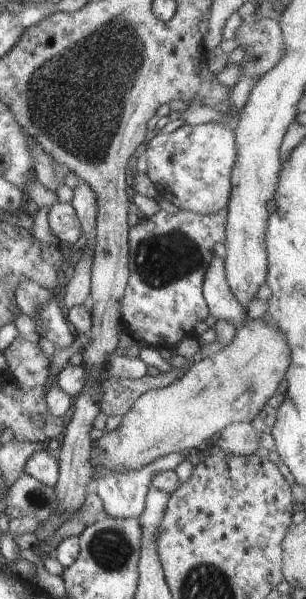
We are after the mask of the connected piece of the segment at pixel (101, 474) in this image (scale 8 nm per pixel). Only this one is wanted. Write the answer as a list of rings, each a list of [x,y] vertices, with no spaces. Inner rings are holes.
[[[192,451],[178,452],[175,454],[168,454],[167,456],[155,459],[148,465],[141,468],[127,469],[127,470],[111,470],[104,466],[98,466],[95,469],[93,479],[95,479],[96,492],[103,501],[104,513],[115,518],[133,518],[139,517],[144,511],[146,498],[149,489],[152,487],[151,481],[155,473],[173,470],[178,467],[178,464],[185,460]]]

